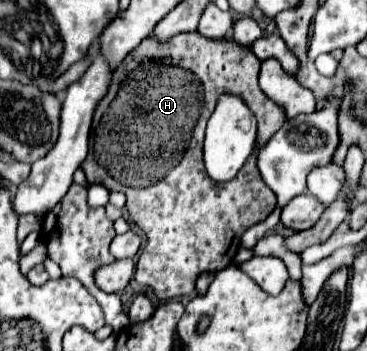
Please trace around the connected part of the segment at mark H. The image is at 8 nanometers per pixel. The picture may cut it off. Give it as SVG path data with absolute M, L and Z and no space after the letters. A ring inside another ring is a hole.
M198 32L176 34L166 42L146 38L116 68L108 86L108 94L98 102L94 110L90 152L82 164L82 170L88 178L88 184L100 184L106 186L110 192L124 192L128 196L130 218L148 236L146 248L138 258L134 278L140 286L152 288L162 300L188 296L194 292L194 282L198 274L220 272L230 266L234 256L238 254L240 236L254 224L262 222L276 206L276 196L260 178L256 154L264 146L264 142L268 142L282 128L286 116L282 108L268 100L260 90L258 70L260 60L254 58L250 50L240 48L230 36L222 38L220 42L202 38L202 34ZM222 94L240 94L240 98L246 102L246 106L258 120L254 154L246 160L236 178L228 182L212 180L206 174L202 162L204 128Z

